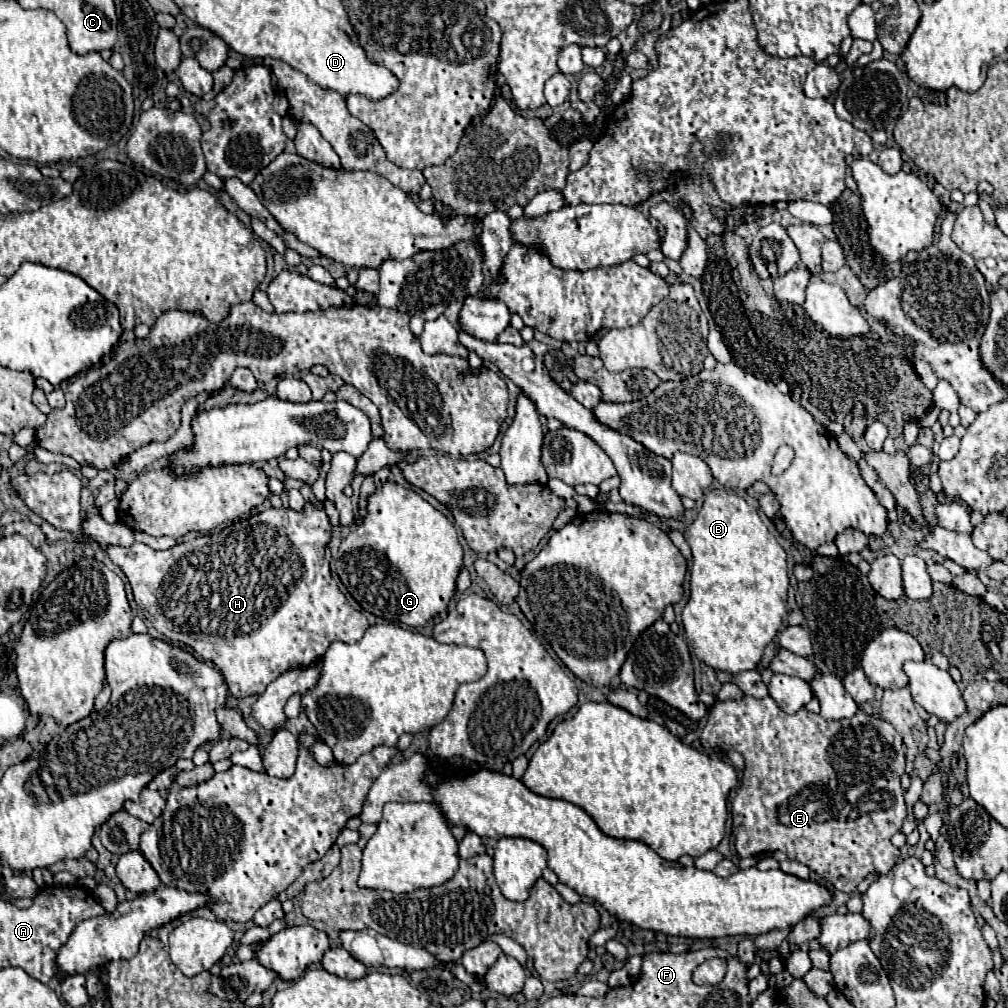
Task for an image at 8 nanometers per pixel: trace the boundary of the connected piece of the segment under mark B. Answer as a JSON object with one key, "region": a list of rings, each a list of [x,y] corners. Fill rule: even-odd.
{"region":[[[723,489],[707,491],[705,503],[697,517],[685,531],[685,541],[693,553],[691,565],[691,595],[683,609],[683,629],[689,639],[689,647],[695,651],[697,659],[713,669],[723,669],[729,673],[739,673],[745,669],[757,669],[763,657],[763,649],[771,643],[781,627],[783,615],[787,613],[787,555],[777,539],[769,533],[767,525],[759,517],[757,509],[745,499],[729,495]]]}

